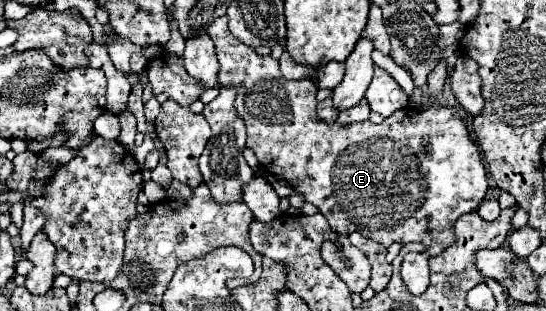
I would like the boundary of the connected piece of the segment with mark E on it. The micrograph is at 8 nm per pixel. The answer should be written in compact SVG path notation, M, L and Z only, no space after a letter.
M226 16L214 20L214 24L208 28L208 36L214 42L220 64L220 86L232 84L236 88L234 106L238 116L246 122L246 146L256 154L258 162L266 170L288 180L290 186L294 186L294 190L306 198L306 202L314 204L334 232L352 234L354 230L364 230L368 238L384 246L390 246L392 242L422 242L426 244L426 254L430 256L436 256L446 250L446 246L454 244L454 222L462 214L474 212L488 190L480 152L470 140L464 120L456 116L458 112L454 108L402 108L382 124L326 124L316 113L318 87L312 80L282 78L274 58L258 56L250 46L238 42L230 34Z

